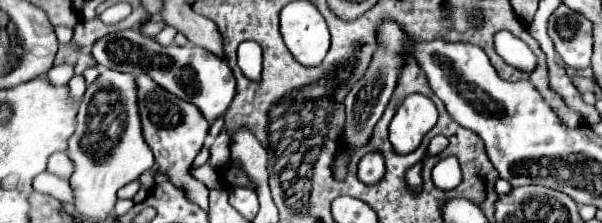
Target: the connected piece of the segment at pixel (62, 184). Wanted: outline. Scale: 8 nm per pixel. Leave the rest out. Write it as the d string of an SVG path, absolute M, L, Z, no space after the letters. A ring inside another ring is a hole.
M42 172L38 174L38 178L34 178L34 190L38 192L48 192L50 196L62 200L62 202L74 202L74 196L72 196L72 188L68 184L68 180L62 180L50 172Z

